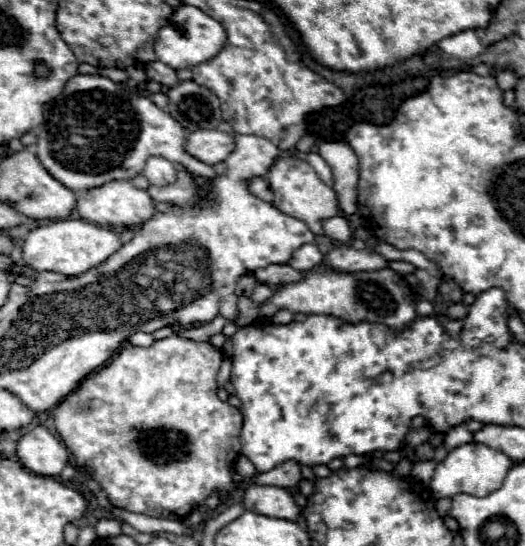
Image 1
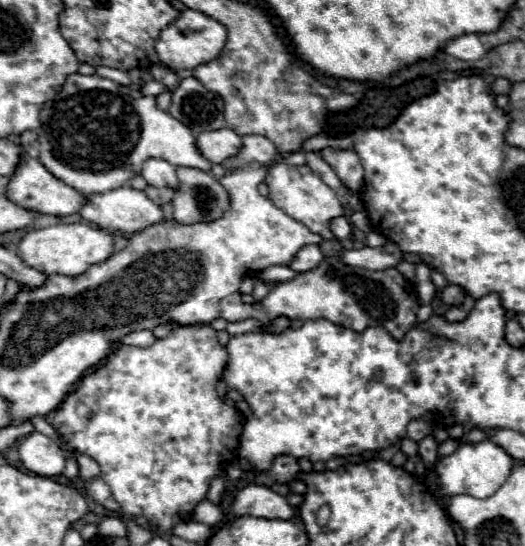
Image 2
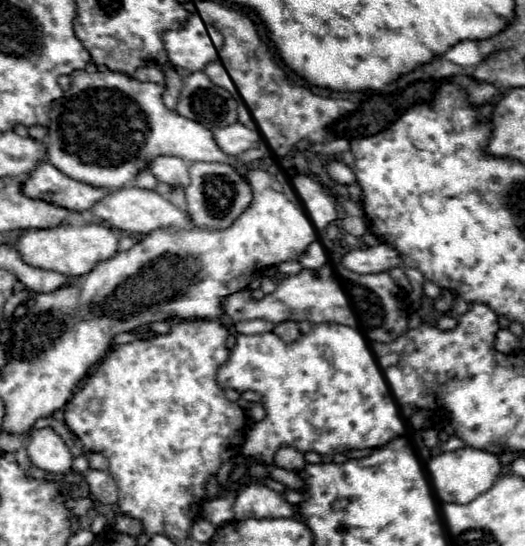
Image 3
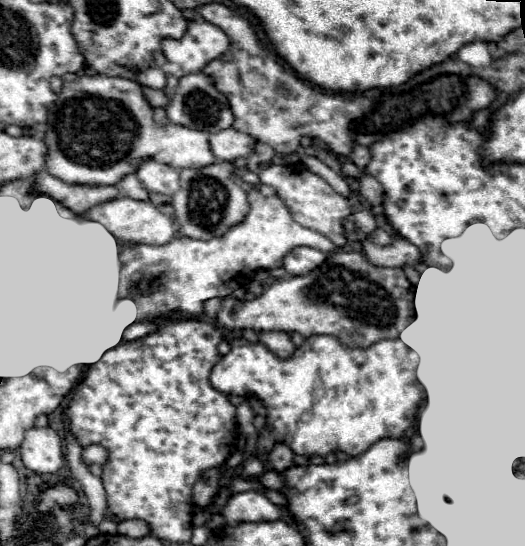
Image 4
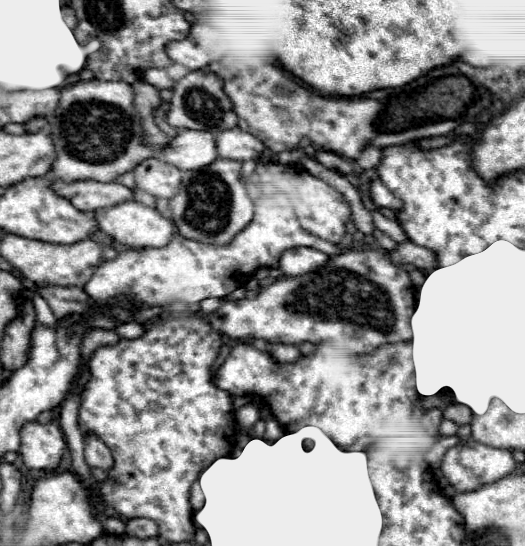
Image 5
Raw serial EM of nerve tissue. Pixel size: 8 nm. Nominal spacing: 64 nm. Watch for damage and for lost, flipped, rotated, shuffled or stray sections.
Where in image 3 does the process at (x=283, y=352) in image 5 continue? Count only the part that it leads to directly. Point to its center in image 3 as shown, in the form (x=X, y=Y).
(x=290, y=331)

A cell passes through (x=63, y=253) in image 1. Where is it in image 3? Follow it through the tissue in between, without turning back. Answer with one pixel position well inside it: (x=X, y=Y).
(x=73, y=250)

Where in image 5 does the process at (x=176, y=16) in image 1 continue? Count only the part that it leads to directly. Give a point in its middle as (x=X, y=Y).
(x=206, y=44)

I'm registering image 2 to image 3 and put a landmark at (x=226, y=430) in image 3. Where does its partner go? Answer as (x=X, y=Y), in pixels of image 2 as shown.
(x=221, y=432)

